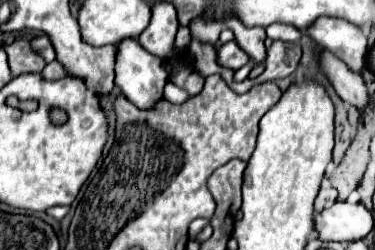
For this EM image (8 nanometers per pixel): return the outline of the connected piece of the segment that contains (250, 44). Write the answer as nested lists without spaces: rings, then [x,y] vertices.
[[[226,19],[224,25],[234,31],[234,41],[238,43],[238,47],[242,51],[248,53],[248,57],[254,65],[258,65],[266,59],[266,47],[264,47],[266,31],[262,27],[246,27],[238,19]]]

